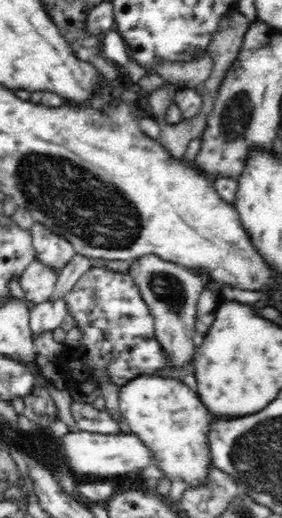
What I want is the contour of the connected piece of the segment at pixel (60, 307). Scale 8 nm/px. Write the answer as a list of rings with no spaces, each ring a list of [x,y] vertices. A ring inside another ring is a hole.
[[[61,298],[53,302],[43,300],[42,303],[36,304],[29,310],[30,328],[32,328],[32,335],[35,339],[40,332],[56,329],[64,321],[68,313],[68,306]]]

